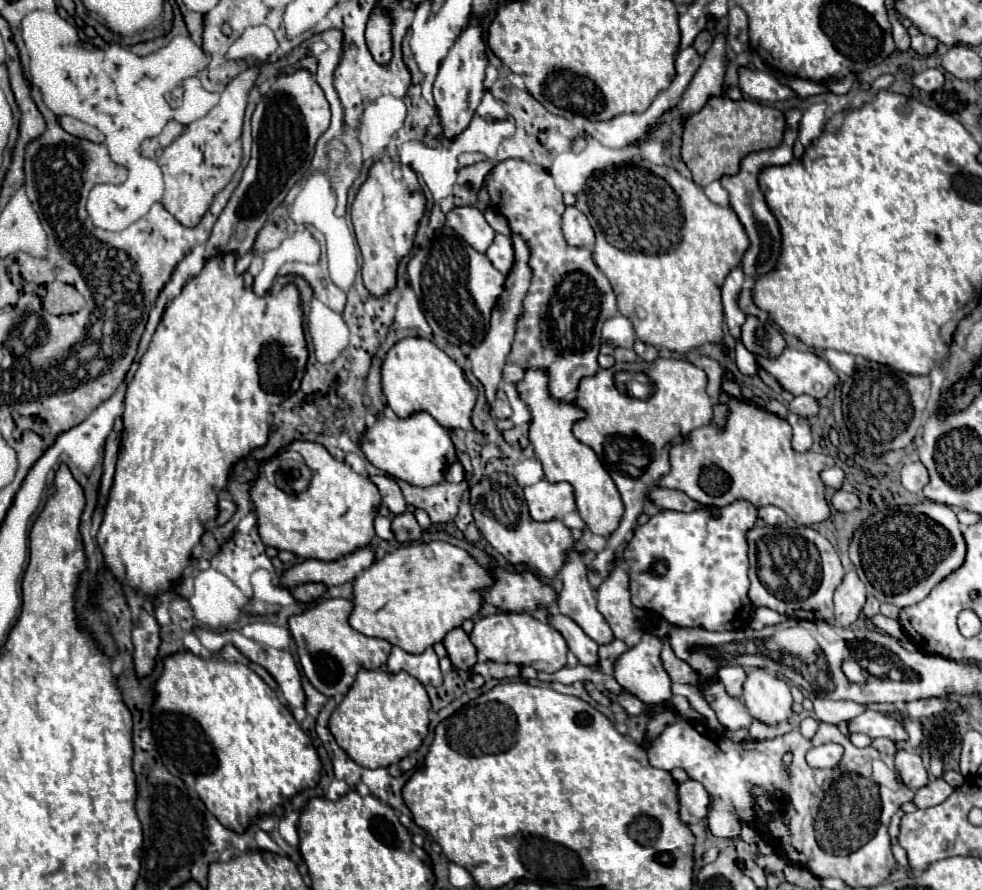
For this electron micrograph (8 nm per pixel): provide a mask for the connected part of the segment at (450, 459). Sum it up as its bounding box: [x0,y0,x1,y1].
[360,411,456,487]

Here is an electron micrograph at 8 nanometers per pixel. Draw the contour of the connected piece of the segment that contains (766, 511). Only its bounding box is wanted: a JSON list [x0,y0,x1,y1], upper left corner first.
[758,505,788,527]

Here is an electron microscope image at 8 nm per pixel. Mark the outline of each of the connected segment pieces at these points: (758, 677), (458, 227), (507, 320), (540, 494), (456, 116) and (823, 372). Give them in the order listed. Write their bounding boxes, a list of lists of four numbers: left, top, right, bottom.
[[742,669,792,725],[446,207,496,253],[468,233,530,397],[524,479,576,521],[434,23,488,137],[758,347,838,399]]

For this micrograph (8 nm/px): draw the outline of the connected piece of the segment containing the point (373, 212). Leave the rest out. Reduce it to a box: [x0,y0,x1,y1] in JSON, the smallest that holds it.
[352,161,426,297]

